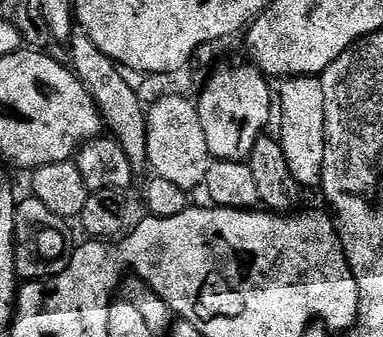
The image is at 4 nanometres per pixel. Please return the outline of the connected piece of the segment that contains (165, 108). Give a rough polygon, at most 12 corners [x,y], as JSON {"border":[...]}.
{"border":[[163,96],[145,115],[150,171],[183,192],[213,162],[198,107]]}

